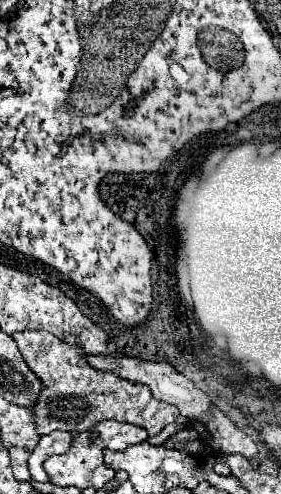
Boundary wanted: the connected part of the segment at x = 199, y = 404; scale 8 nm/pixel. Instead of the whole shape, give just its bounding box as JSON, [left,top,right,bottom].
[86,354,210,418]

